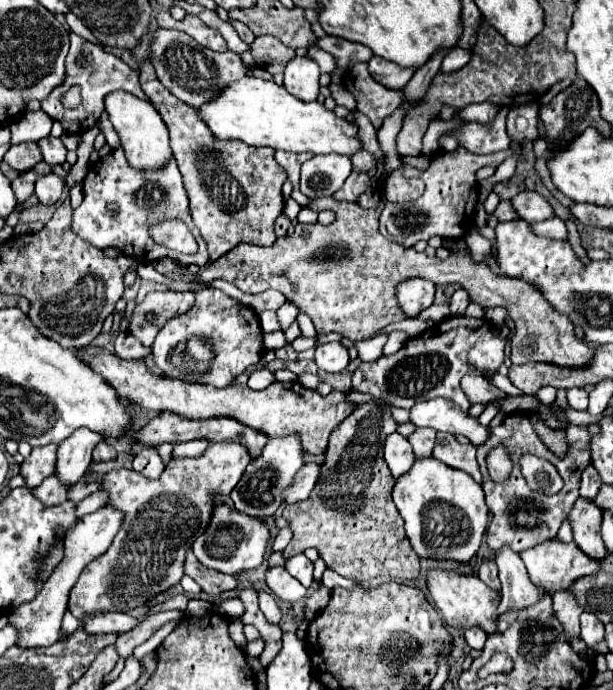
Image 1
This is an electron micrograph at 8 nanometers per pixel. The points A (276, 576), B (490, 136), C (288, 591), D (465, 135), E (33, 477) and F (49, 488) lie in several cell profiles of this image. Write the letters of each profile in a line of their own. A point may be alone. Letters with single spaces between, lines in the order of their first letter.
A C
B D
E
F

